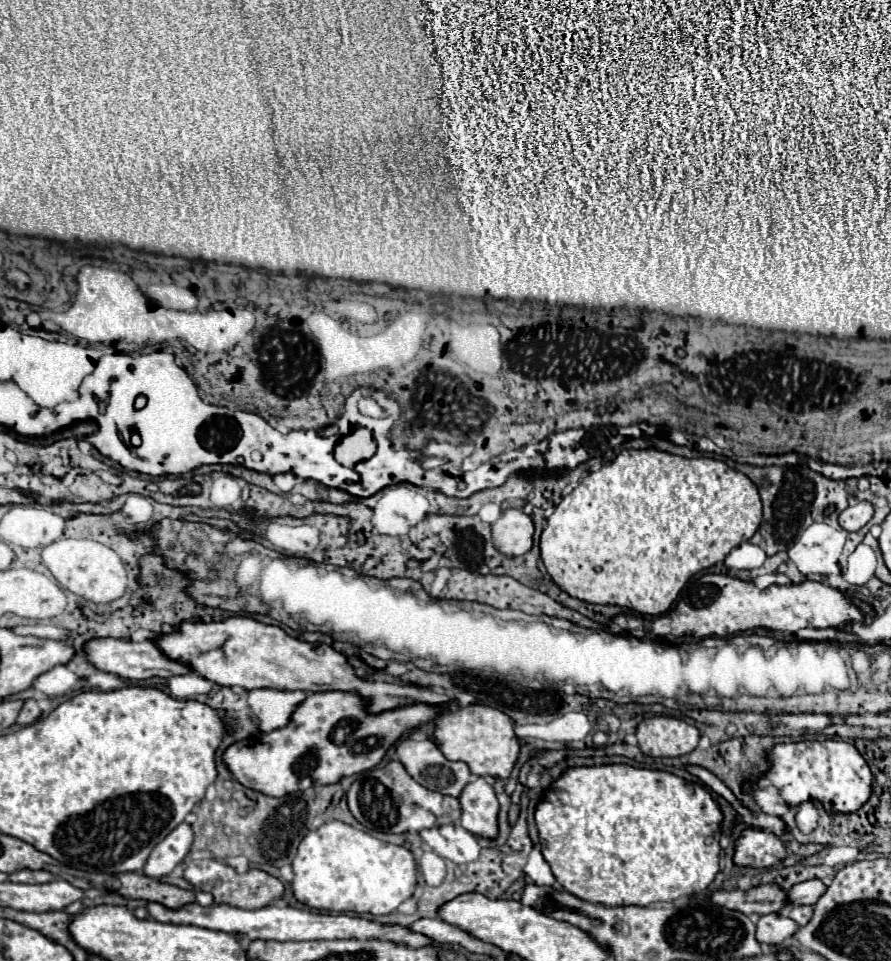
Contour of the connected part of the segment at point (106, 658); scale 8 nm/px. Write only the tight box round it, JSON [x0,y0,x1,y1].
[86,638,192,680]

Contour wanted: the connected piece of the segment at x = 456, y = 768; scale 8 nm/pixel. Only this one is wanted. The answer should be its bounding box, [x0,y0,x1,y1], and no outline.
[396,738,470,798]

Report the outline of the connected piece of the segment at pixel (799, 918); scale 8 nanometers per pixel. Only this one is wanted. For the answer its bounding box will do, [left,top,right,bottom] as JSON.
[786,906,814,926]

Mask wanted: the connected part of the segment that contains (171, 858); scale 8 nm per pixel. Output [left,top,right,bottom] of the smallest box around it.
[144,822,192,880]

